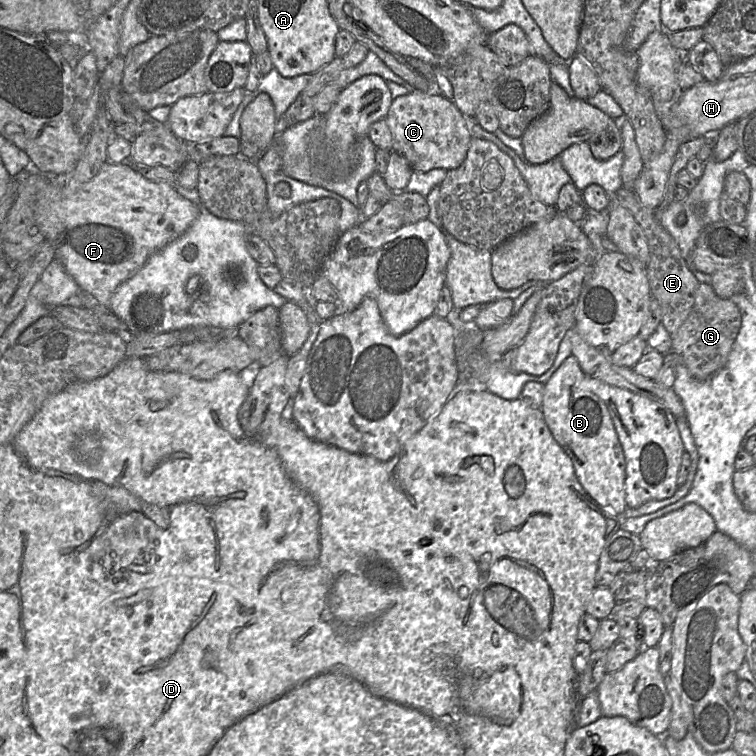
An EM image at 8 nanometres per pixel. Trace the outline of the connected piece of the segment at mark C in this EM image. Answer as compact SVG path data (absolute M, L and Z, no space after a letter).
M434 83L431 91L414 91L392 100L385 121L392 134L392 151L401 154L409 163L413 171L428 172L435 168L447 171L458 168L466 158L470 140L470 121L455 104L435 89Z

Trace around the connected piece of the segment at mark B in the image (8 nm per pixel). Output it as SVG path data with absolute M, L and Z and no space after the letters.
M573 356L567 357L544 384L543 401L540 409L554 439L570 457L578 481L586 493L598 505L621 515L628 507L625 500L625 458L610 413L604 402L584 387L587 376Z

